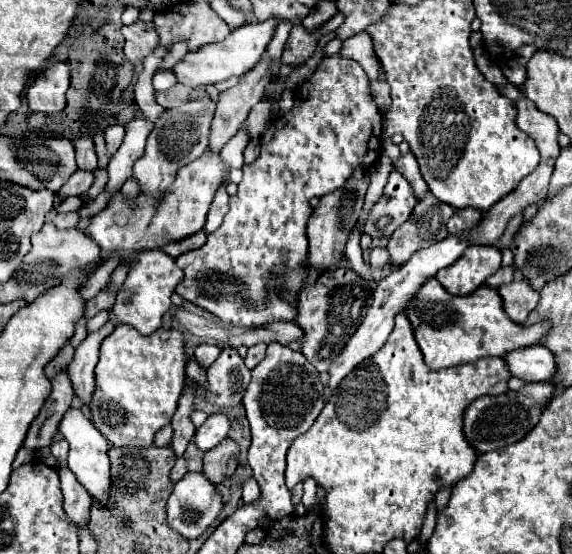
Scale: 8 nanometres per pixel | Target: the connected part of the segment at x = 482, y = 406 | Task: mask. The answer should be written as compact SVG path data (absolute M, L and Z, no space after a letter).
M527 383L519 391L507 391L503 395L491 397L483 395L465 409L465 437L477 449L477 453L501 451L505 445L521 441L541 419L543 409L553 397L553 383Z

